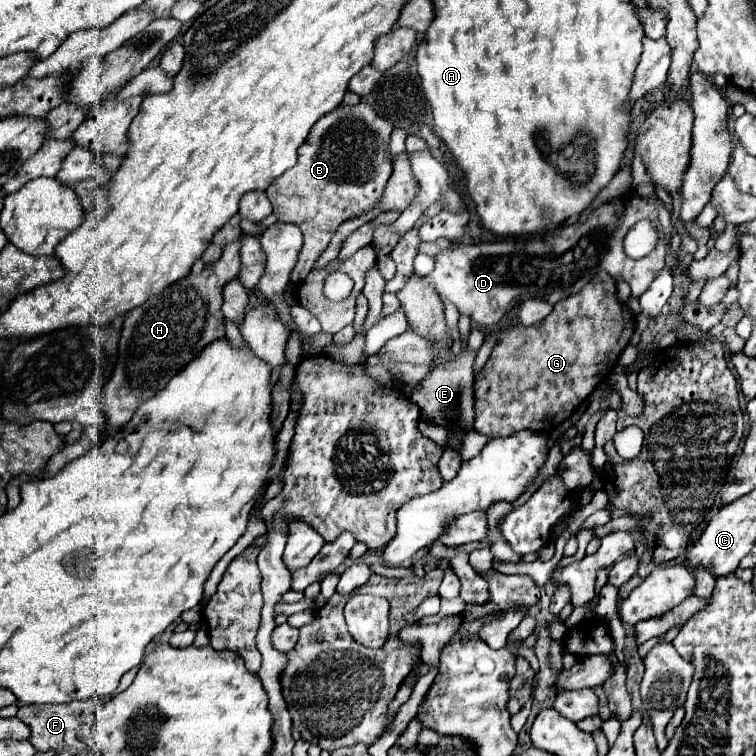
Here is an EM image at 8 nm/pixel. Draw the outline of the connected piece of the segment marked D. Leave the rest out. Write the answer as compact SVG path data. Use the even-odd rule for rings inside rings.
M631 190L623 198L601 204L583 224L555 228L541 240L481 242L469 246L453 242L435 256L435 268L425 280L443 300L453 302L461 314L469 316L479 326L497 324L519 296L523 296L523 300L539 298L557 304L559 300L577 294L601 270L611 274L613 280L627 282L631 296L639 298L663 270L667 250L665 236L659 232L659 244L649 256L641 260L625 256L623 238L641 218L657 222L657 204L639 196L637 190Z

